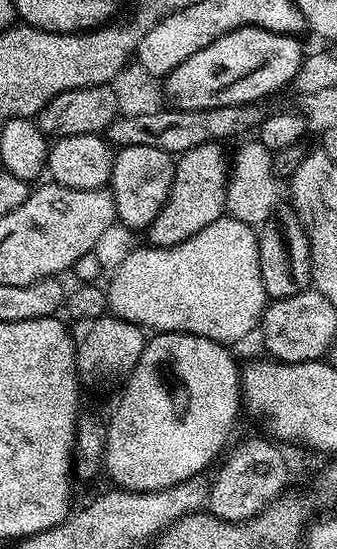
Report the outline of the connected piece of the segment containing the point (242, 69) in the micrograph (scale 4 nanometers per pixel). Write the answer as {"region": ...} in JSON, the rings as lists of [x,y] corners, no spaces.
{"region":[[[243,26],[238,28],[234,32],[226,32],[226,36],[218,36],[218,40],[214,40],[214,44],[206,44],[206,48],[202,48],[202,52],[194,52],[194,56],[190,56],[178,66],[178,68],[169,72],[162,82],[162,90],[168,93],[168,98],[173,107],[177,110],[205,110],[206,108],[222,108],[226,104],[246,104],[247,102],[258,102],[267,99],[267,94],[272,94],[275,90],[280,90],[284,85],[295,83],[296,73],[298,68],[304,62],[304,56],[306,53],[305,47],[300,47],[299,37],[291,34],[279,34],[278,32],[270,32],[269,30],[263,30],[257,26]]]}

